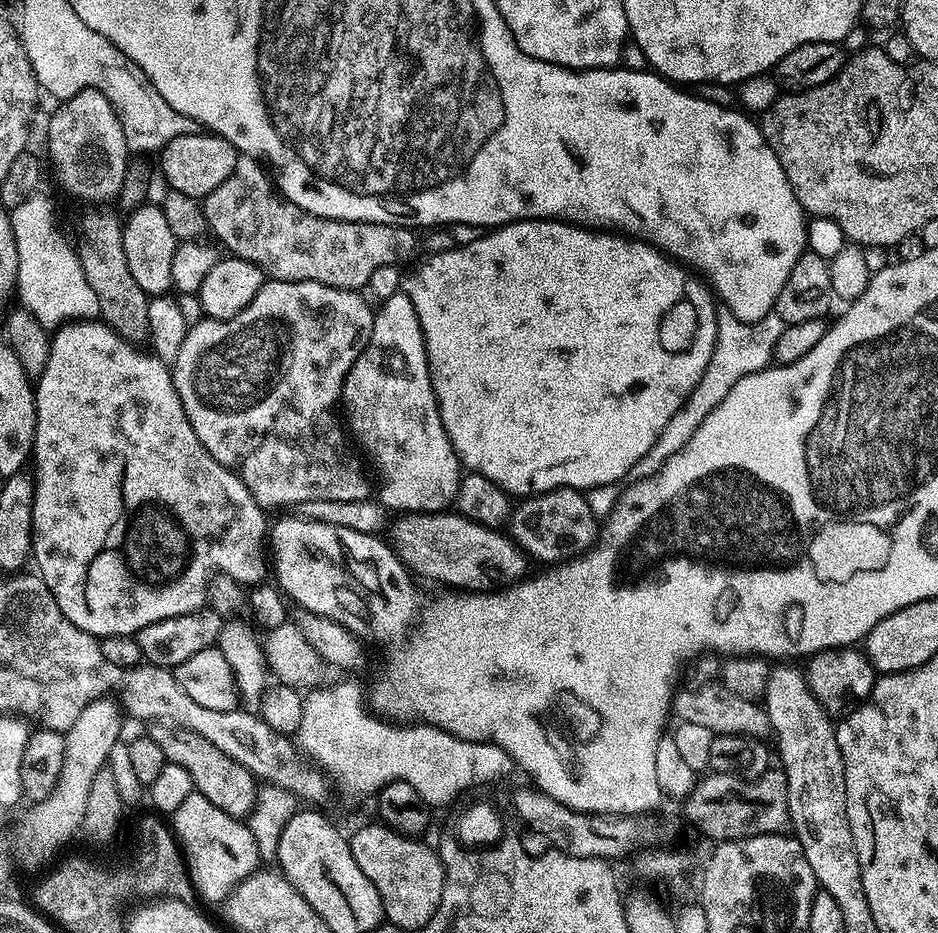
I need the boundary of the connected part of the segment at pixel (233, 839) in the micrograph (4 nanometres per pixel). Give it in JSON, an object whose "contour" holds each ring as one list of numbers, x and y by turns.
{"contour":[[193,790,190,798,186,798,186,802,171,813,170,828,179,843,189,878,201,901,227,901,234,889,261,867,258,842,254,842,254,834,250,834,247,823,218,810,218,806,214,806,214,802,200,792]]}

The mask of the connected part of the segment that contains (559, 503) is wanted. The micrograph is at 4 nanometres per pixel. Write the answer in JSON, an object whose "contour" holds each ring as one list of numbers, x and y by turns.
{"contour":[[551,488,548,492,538,492,523,497,520,504,511,509,506,520,506,532,510,539,529,557,541,560,541,565,551,566,573,556,585,552,590,548,598,535,598,518,590,510,588,497,583,491,574,488]]}

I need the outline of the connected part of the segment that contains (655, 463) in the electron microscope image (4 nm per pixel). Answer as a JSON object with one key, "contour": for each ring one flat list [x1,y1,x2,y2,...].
{"contour":[[717,303,716,341,710,354,710,362,706,362,706,370,698,378,698,384,694,386,686,402,680,407,678,414,674,414,674,418,670,418,670,422,662,426,654,446,650,446,646,455,638,458,634,466,630,466,627,479,640,480,643,476,649,476,658,471,670,457,682,450,682,446,686,446,686,442,694,436,694,430,698,430,706,414,710,414,710,410,714,410,714,406,718,406,718,402,722,402,722,398,726,398,726,394,734,390,734,382,742,382,742,378,769,367,773,363,774,342,778,342,784,326,783,318,775,314,753,324,747,324,734,318,734,314,725,304]]}

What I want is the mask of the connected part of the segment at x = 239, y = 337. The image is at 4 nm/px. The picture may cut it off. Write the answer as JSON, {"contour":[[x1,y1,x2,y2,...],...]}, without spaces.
{"contour":[[269,279,269,280,268,280,268,281,267,281,267,282,265,282,265,284,263,284,263,285,262,285,262,286,261,286,261,288,260,288,260,289,259,289,259,290,258,290,258,294,257,294,257,295,256,295,256,297,255,297,255,298,254,298,254,299,252,299,252,301,251,301,251,302,250,302,250,306,246,306,246,310,242,310,242,311,241,311,241,312,239,312,239,313,238,313,238,314,234,314,234,318,230,318,230,319,229,319,229,320,209,320,209,319,207,319,207,318,204,318,204,319,201,319,201,321,202,321,202,322,201,322,201,324,196,324,196,323,193,323,193,324,192,324,192,325,191,325,191,327,189,327,189,329,188,329,188,333,187,333,187,334,186,334,186,338,185,338,185,339,184,339,184,341,183,341,183,342,182,342,182,346,181,346,181,347,180,347,180,349,179,349,179,350,178,350,178,358,177,358,177,359,176,359,176,362,175,362,175,364,173,364,173,365,171,365,171,368,170,368,170,371,171,371,171,373,172,373,172,381,173,381,173,382,174,382,174,386,175,386,175,387,176,387,176,393,177,393,177,394,178,394,178,398,182,398,182,410,186,410,186,418,190,418,190,426,194,426,194,434,198,434,198,442,202,442,202,446,203,446,203,447,204,447,204,448,205,448,205,449,206,449,206,450,207,450,207,452,209,452,209,453,210,453,210,454,211,454,211,456,212,456,212,457,214,457,214,458,215,458,215,460,217,460,217,461,218,461,218,463,219,463,219,464,221,464,221,465,222,465,222,466,226,466,226,467,227,467,227,468,229,468,229,469,230,469,230,470,231,470,231,471,232,471,232,472,234,472,234,473,236,473,236,475,237,475,237,476,239,476,239,477,240,477,240,481,242,481,242,482,243,482,243,483,244,483,244,485,245,485,245,486,246,486,246,490,247,490,247,491,248,491,248,492,249,492,249,493,250,493,250,495,251,495,251,496,253,496,253,497,254,497,254,498,255,498,255,499,256,499,256,500,257,500,257,502,259,502,259,504,260,504,260,506,261,506,261,508,263,508,263,509,265,509,265,510,271,510,271,508,278,508,278,507,280,507,280,506,281,506,281,505,282,505,282,504,285,504,285,506,291,506,291,505,294,505,294,504,297,504,297,503,298,503,298,502,310,502,310,501,311,501,311,500,313,500,313,499,314,499,314,498,326,498,326,499,327,499,327,500,329,500,329,501,330,501,330,502,358,502,358,501,359,501,359,500,366,500,366,499,369,499,369,496,370,496,370,492,368,492,368,476,367,476,367,474,366,474,366,473,364,473,364,468,363,468,363,466,362,466,362,465,360,465,360,460,359,460,359,458,358,458,358,457,356,457,356,456,355,456,355,454,354,454,354,453,352,453,352,448,353,448,353,445,352,445,352,444,351,444,351,443,350,443,350,440,349,440,349,437,348,437,348,436,347,436,347,435,346,435,346,432,345,432,345,429,344,429,344,428,343,428,343,427,342,427,342,424,341,424,341,428,342,428,342,429,340,429,340,424,339,424,339,422,338,422,338,421,336,421,336,416,335,416,335,414,334,414,334,413,332,413,332,407,334,407,334,406,335,406,335,404,336,404,336,407,337,407,337,405,339,405,339,404,340,404,340,403,341,403,341,400,342,400,342,393,343,393,343,391,344,391,344,379,345,379,345,378,346,378,346,374,347,374,347,373,348,373,348,371,349,371,349,370,350,370,350,366,354,366,354,362,355,362,355,361,356,361,356,359,357,359,357,358,358,358,358,354,362,354,362,350,363,350,363,349,364,349,364,348,365,348,365,346,366,346,366,345,367,345,367,344,368,344,368,343,369,343,369,342,370,342,370,330,371,330,371,329,372,329,372,317,373,317,373,315,374,315,374,308,373,308,373,305,371,305,371,306,370,306,370,305,368,305,368,304,367,304,367,302,366,302,366,301,364,301,364,300,363,300,363,298,362,298,362,297,360,297,360,295,361,295,361,293,360,293,360,292,359,292,359,291,356,291,356,290,349,290,349,289,347,289,347,288,335,288,335,287,334,287,334,286,326,286,326,285,325,285,325,284,319,284,319,283,318,283,318,282,310,282,310,281,309,281,309,280,303,280,303,281,302,281,302,282,286,282,286,281,285,281,285,280,274,280,274,279]]}

